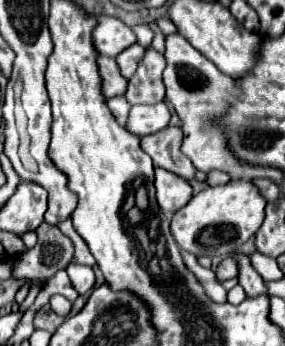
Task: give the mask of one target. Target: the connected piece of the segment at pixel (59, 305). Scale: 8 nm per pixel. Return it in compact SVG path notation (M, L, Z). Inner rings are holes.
M54 295L54 297L50 299L50 305L52 305L52 309L54 309L58 315L62 315L62 317L68 317L70 311L72 311L72 301L68 301L66 297L60 297L60 295Z

